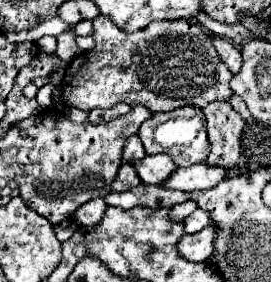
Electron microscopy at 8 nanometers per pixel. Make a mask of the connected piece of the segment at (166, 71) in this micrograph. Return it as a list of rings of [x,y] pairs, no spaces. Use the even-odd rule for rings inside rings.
[[[106,16],[94,20],[94,40],[96,46],[90,52],[78,54],[66,68],[62,80],[62,102],[66,106],[90,112],[94,108],[110,108],[114,104],[126,102],[130,106],[142,104],[152,112],[166,112],[178,106],[200,106],[204,108],[212,100],[230,100],[230,80],[232,74],[214,50],[212,38],[194,20],[162,20],[152,22],[146,30],[134,34],[122,34]]]

